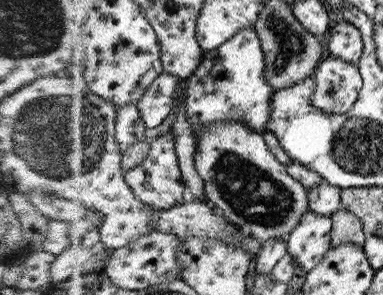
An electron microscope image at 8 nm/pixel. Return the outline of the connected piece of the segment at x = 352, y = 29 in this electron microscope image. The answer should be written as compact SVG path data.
M338 19L329 33L326 48L332 56L356 64L363 56L362 34L358 27Z

